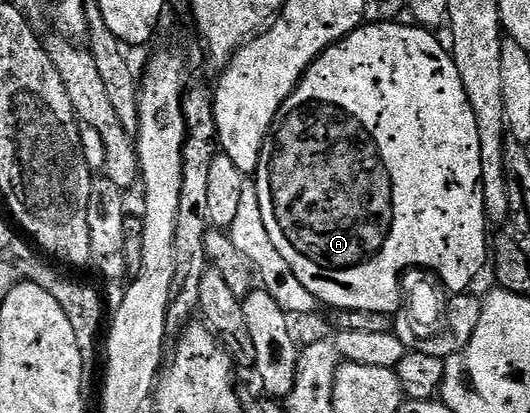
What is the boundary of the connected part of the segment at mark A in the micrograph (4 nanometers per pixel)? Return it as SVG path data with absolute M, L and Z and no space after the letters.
M378 22L364 23L362 26L350 32L349 35L338 40L331 48L327 48L319 55L318 58L307 68L306 74L300 78L299 84L293 90L293 94L289 94L289 98L285 98L285 102L281 106L281 110L275 115L275 121L271 123L271 129L267 132L267 137L263 143L261 150L261 158L257 170L253 174L253 179L257 188L257 199L260 203L262 221L265 222L265 229L269 232L269 237L276 246L278 253L289 266L293 273L296 274L302 286L305 286L309 293L313 294L320 305L328 304L331 310L369 310L370 312L389 312L398 313L401 308L401 277L408 270L431 269L442 280L443 287L448 293L466 293L471 288L470 284L479 276L479 271L483 268L483 263L489 260L489 236L487 240L487 228L489 229L489 221L485 214L485 202L483 201L483 183L481 182L481 138L477 138L477 118L473 114L473 106L469 106L467 95L465 94L465 86L461 86L461 74L457 74L457 66L452 58L450 51L438 40L434 31L418 26L412 26L407 22Z

